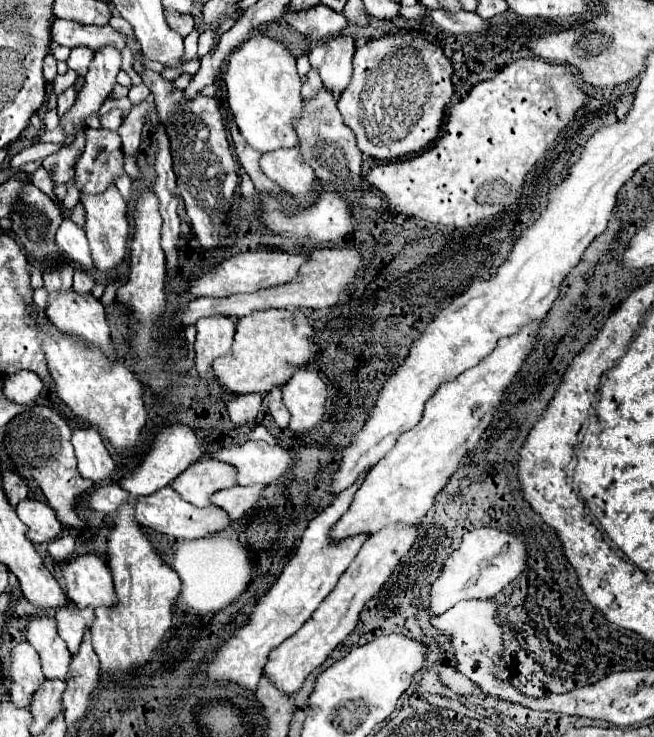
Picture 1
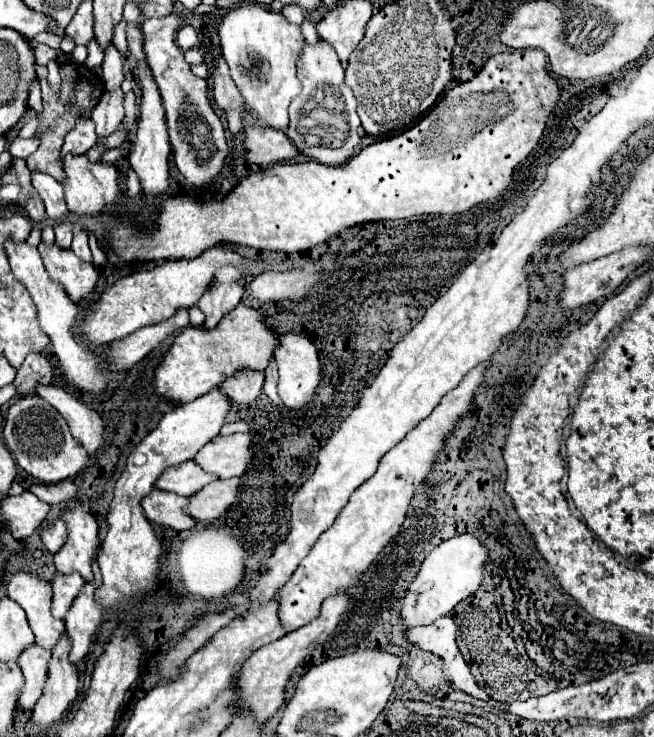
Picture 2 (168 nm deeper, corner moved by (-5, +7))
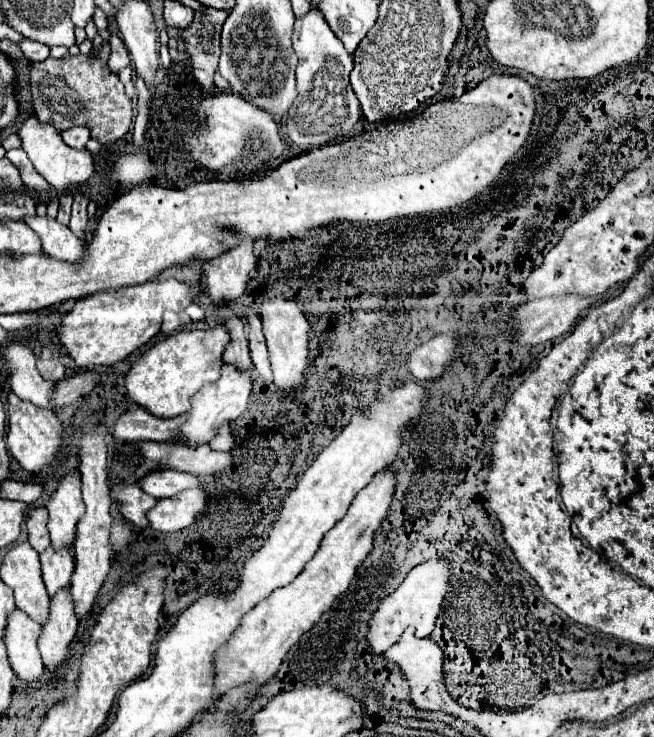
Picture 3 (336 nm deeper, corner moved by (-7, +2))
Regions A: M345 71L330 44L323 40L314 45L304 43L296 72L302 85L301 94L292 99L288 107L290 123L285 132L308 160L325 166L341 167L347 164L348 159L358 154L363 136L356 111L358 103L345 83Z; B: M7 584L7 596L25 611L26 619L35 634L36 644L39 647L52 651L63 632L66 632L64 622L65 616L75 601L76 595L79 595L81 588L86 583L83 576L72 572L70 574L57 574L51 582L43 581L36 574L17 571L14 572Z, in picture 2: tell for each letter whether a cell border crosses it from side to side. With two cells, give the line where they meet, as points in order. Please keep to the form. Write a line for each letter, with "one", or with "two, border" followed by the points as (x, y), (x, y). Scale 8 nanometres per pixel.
A: one
B: two, border (50, 582), (51, 613), (56, 618), (63, 620)

